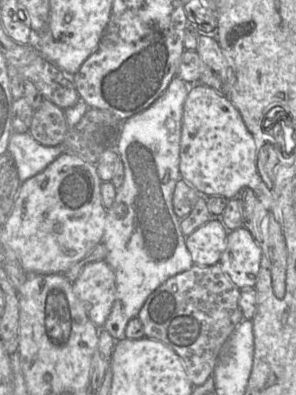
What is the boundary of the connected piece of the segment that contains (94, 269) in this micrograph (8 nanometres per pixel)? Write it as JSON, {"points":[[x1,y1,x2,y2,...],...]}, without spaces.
{"points":[[105,260,88,263,72,282,72,287,91,322,102,329,116,298,113,269]]}

